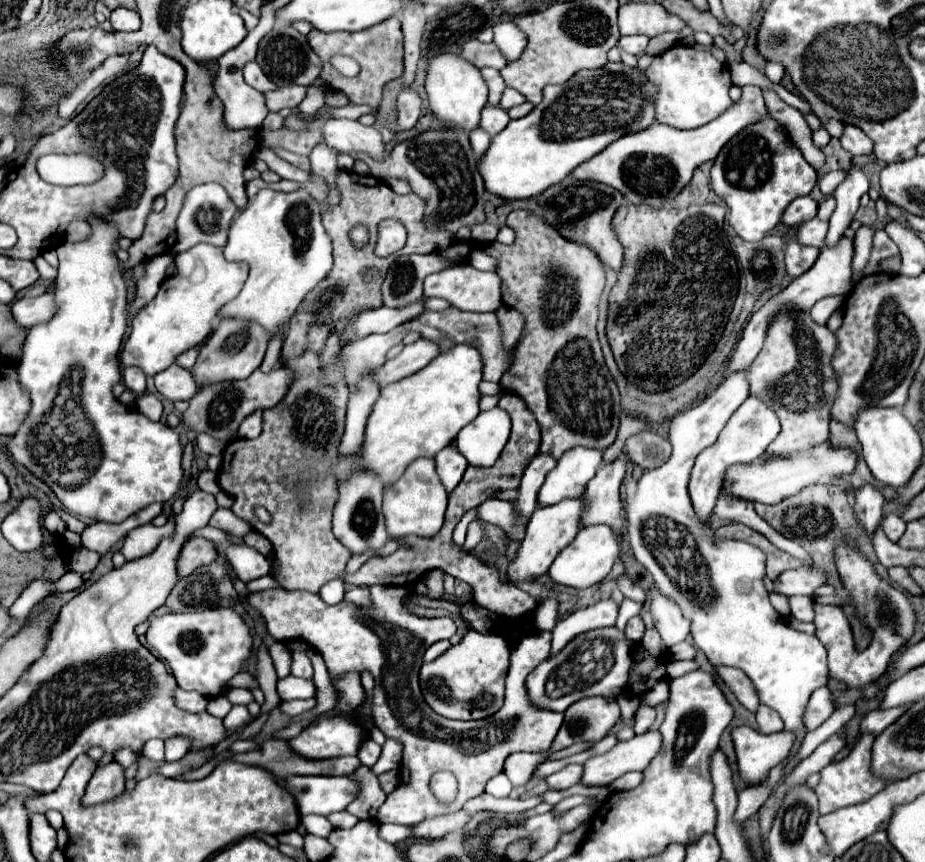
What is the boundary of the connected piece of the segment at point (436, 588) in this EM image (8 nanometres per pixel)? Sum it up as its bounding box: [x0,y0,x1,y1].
[427,570,445,598]

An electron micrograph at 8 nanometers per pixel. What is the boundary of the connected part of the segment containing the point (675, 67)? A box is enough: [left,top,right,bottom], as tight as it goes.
[645,46,733,130]

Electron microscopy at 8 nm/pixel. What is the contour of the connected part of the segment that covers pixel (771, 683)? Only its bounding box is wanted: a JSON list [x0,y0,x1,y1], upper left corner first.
[627,372,829,822]

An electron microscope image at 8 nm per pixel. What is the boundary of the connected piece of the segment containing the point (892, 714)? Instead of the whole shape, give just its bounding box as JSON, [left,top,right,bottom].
[861,708,907,734]

